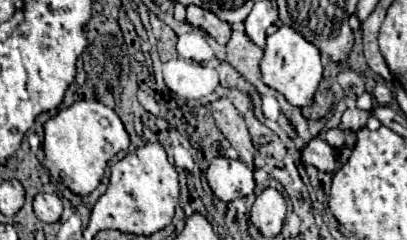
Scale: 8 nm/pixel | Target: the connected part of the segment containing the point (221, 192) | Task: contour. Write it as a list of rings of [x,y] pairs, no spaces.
[[[224,156],[214,158],[208,166],[206,180],[214,196],[222,202],[232,202],[254,194],[252,170],[242,160],[228,160]]]

